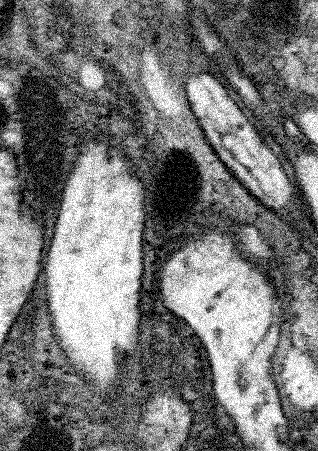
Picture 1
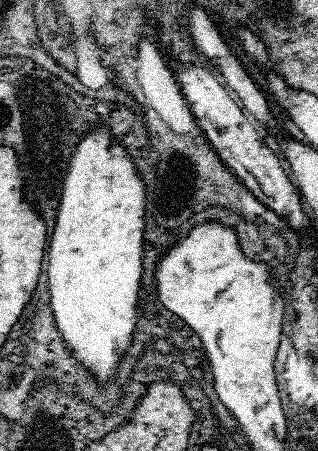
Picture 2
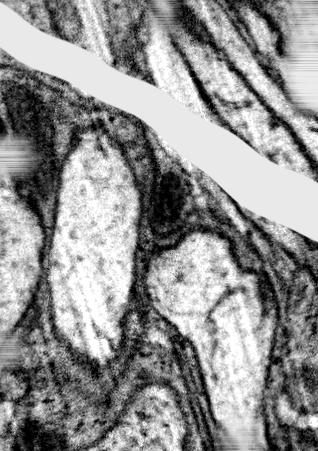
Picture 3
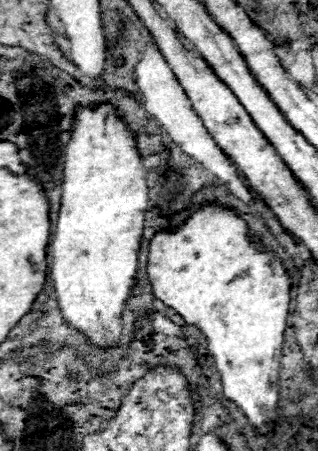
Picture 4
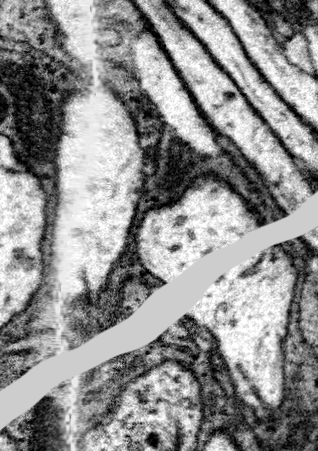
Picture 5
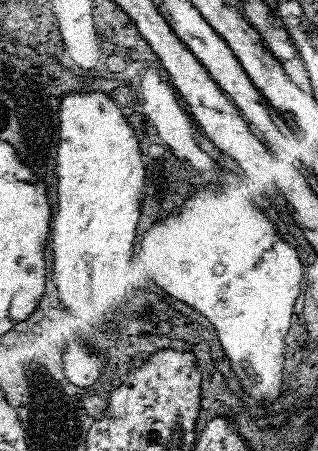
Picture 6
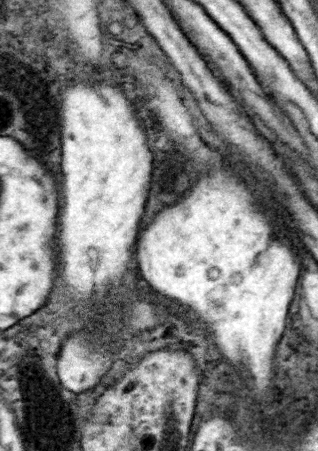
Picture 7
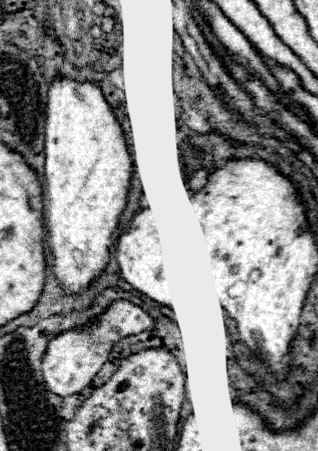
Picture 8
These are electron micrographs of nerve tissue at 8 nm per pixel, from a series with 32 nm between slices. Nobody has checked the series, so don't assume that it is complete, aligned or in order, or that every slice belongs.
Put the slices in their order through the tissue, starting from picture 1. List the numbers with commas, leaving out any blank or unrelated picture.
1, 2, 3, 4, 5, 6, 7, 8

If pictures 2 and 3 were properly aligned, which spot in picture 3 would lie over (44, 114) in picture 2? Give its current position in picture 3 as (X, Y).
(36, 130)

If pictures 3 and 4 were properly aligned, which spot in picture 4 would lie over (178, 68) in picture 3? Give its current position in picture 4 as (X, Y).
(169, 85)

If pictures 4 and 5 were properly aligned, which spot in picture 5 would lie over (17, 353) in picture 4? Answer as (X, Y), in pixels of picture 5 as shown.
(10, 349)

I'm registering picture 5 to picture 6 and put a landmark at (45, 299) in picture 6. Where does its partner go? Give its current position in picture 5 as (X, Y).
(47, 292)

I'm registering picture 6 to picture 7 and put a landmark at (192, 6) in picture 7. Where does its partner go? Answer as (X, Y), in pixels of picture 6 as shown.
(187, 10)

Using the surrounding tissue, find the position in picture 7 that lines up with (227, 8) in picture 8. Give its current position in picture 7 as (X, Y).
(211, 11)

